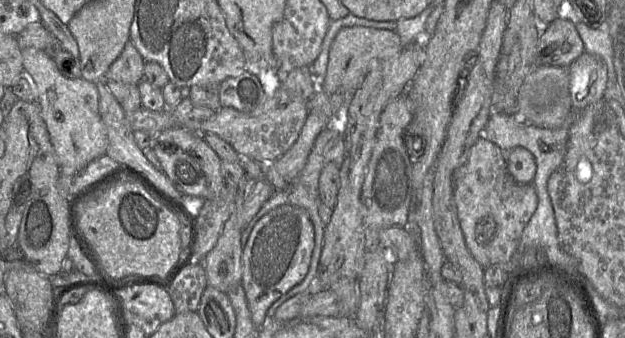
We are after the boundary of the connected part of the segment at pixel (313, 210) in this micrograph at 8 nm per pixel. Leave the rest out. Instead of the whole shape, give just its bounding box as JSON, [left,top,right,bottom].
[256,122,344,317]

